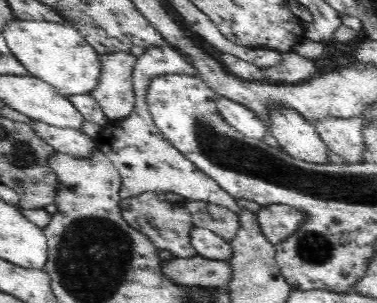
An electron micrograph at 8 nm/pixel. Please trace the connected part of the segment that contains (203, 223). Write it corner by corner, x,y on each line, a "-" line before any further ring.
187,201
186,206
194,226
211,230
229,243
235,237
239,227
236,211
208,201

